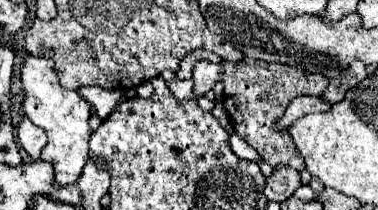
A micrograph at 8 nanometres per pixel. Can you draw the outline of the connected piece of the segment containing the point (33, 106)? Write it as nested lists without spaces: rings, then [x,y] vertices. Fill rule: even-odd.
[[[26,54],[20,72],[22,72],[20,80],[24,88],[22,110],[36,126],[44,128],[48,136],[48,144],[44,146],[40,158],[54,164],[58,184],[62,186],[74,184],[88,160],[88,140],[92,134],[88,126],[88,118],[92,116],[90,104],[78,92],[70,92],[64,86],[60,86],[54,62],[50,58]]]

